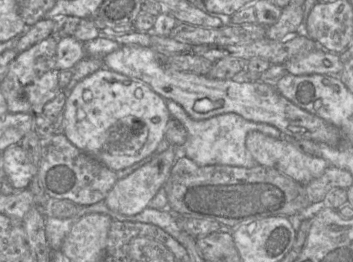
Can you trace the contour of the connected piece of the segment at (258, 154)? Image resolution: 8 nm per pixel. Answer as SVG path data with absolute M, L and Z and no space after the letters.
M259 131L248 133L246 148L257 164L276 169L304 186L332 166L322 157L308 155L283 138Z

